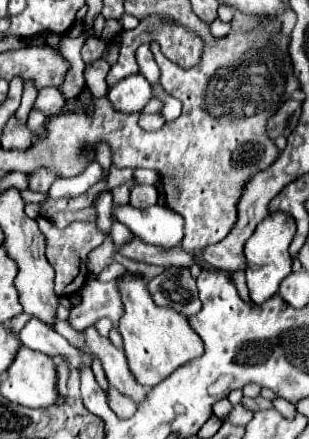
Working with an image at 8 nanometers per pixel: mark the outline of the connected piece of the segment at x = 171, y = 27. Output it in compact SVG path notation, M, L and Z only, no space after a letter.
M148 16L144 20L140 20L140 24L134 30L122 30L120 32L120 54L116 64L112 64L108 76L106 76L106 84L112 88L114 84L118 84L120 80L132 76L138 72L138 64L136 64L136 48L144 42L156 40L164 52L164 56L172 62L176 62L180 68L192 68L200 62L200 56L204 52L204 40L200 36L196 36L194 32L190 32L188 28L184 28L182 24L176 24L176 20L162 20L156 16Z

